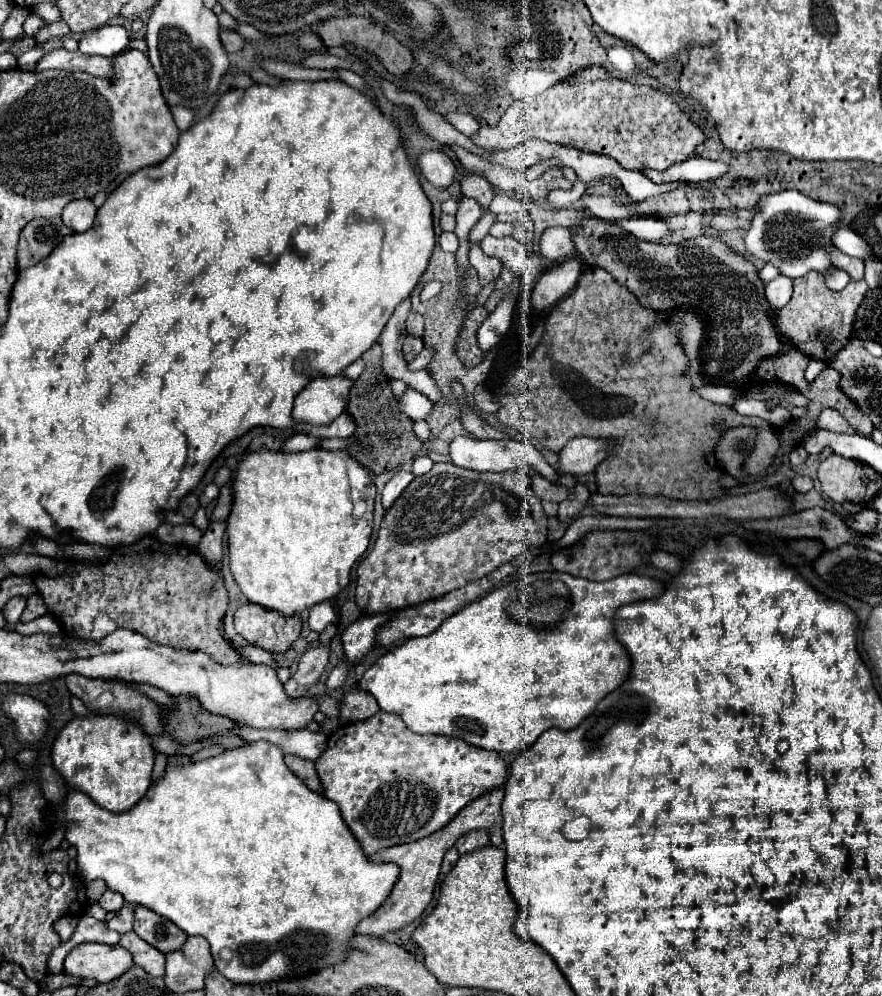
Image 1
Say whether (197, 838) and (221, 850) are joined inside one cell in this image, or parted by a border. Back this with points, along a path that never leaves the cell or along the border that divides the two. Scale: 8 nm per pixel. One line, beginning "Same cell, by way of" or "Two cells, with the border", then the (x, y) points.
Same cell, by way of (199, 842)

